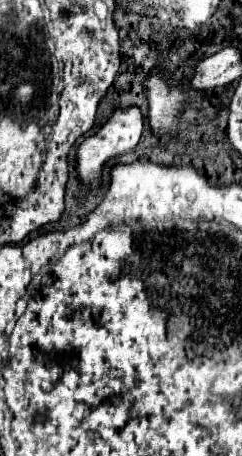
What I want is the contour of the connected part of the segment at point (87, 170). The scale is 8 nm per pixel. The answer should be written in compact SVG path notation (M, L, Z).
M129 106L129 108L115 108L111 112L111 116L107 118L107 122L101 126L101 130L91 136L91 138L85 138L85 142L79 146L79 152L77 152L77 158L79 158L79 166L77 166L77 172L79 172L79 178L81 182L87 186L87 188L97 188L101 184L99 176L101 176L101 168L103 164L121 154L121 152L129 152L135 148L135 144L139 142L141 138L141 132L143 132L143 116L139 112L137 106Z

